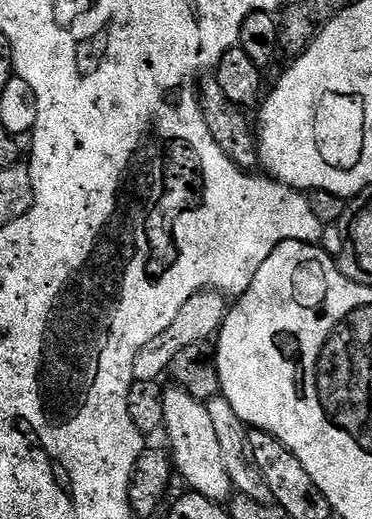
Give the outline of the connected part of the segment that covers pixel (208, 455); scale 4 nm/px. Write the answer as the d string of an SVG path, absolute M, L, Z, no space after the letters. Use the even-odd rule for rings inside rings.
M181 388L167 389L162 395L162 411L164 412L164 435L170 441L169 457L175 471L182 473L189 489L195 494L204 496L209 502L229 503L235 488L229 478L227 465L224 464L223 449L216 436L215 425L208 414L207 403L194 399L188 391Z

